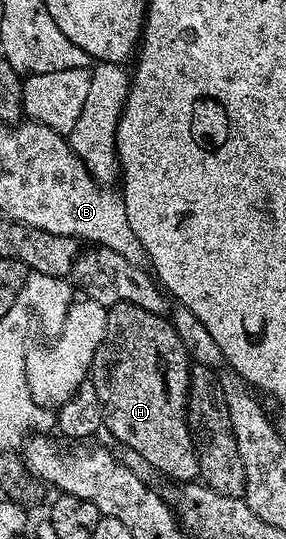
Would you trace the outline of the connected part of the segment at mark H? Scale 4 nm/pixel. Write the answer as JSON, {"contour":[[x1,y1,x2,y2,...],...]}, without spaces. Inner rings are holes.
{"contour":[[116,303,107,306,108,323,106,335,98,347,98,351,92,360,90,380,96,389,98,399,102,403,104,412,105,430,109,429,123,444,122,446,133,449,141,457,152,471,157,474,165,473,173,477,179,483,192,483,200,476,200,464,196,458,196,449,192,443,192,434,188,428,187,405,188,391,183,384,176,381,167,381,164,375,170,377,187,378,190,373,190,358,182,339,178,339,178,328,171,325,167,316,150,311,142,311,134,303],[161,347,174,349,174,356,170,362,163,365,160,357]]}

